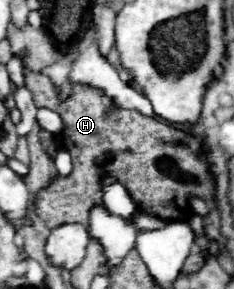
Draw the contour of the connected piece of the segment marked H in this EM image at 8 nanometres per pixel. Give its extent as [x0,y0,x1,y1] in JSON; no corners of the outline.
[24,70,216,228]

